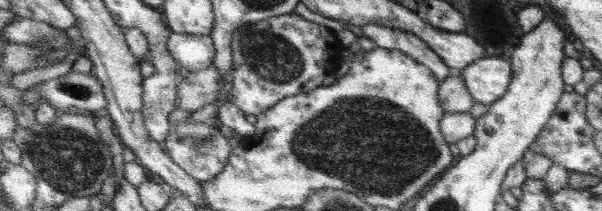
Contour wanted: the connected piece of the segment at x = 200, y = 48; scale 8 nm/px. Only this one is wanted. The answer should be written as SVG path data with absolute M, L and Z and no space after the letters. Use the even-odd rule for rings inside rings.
M172 31L168 49L182 67L188 67L194 73L212 67L216 61L216 43L212 35L192 35Z

